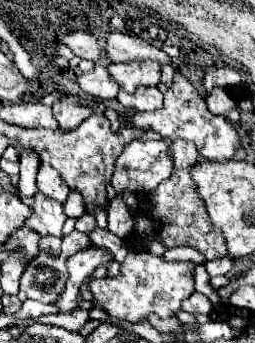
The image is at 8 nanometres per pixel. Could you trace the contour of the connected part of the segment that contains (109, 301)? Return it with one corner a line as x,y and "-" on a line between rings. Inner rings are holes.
135,250
121,262
119,276
101,278
91,282
91,290
95,296
95,304
109,312
111,318
137,322
147,318
147,314
157,314
159,318
173,318
181,308
181,302
189,298
193,288
193,262
167,262
159,256
153,256
149,250

